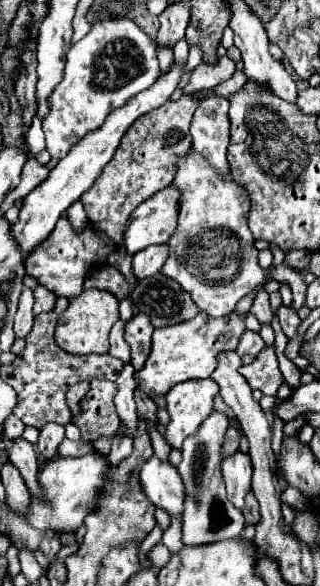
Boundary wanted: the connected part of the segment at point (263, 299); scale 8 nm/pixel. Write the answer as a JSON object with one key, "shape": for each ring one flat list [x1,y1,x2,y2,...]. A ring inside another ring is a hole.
{"shape":[[263,289,257,293,255,301,253,301,253,307,251,307,251,313,261,321,261,323,271,323,273,319,273,313,271,313,271,307,269,307,269,293]]}

